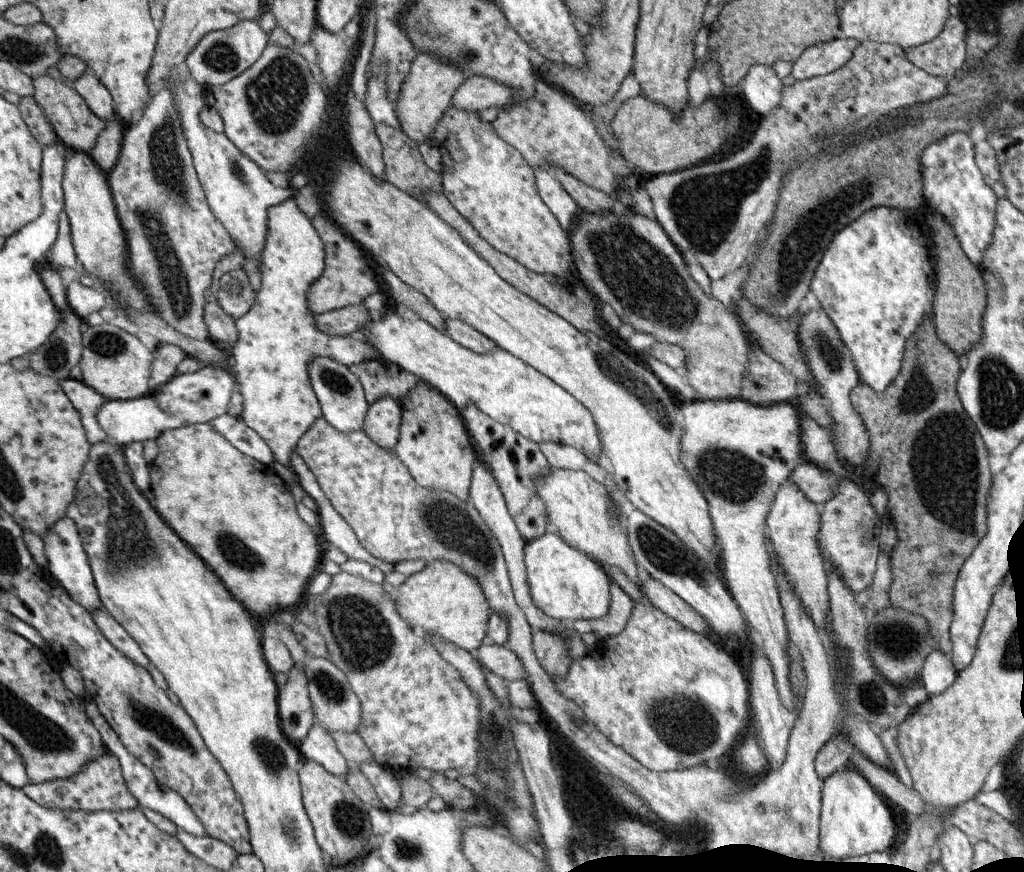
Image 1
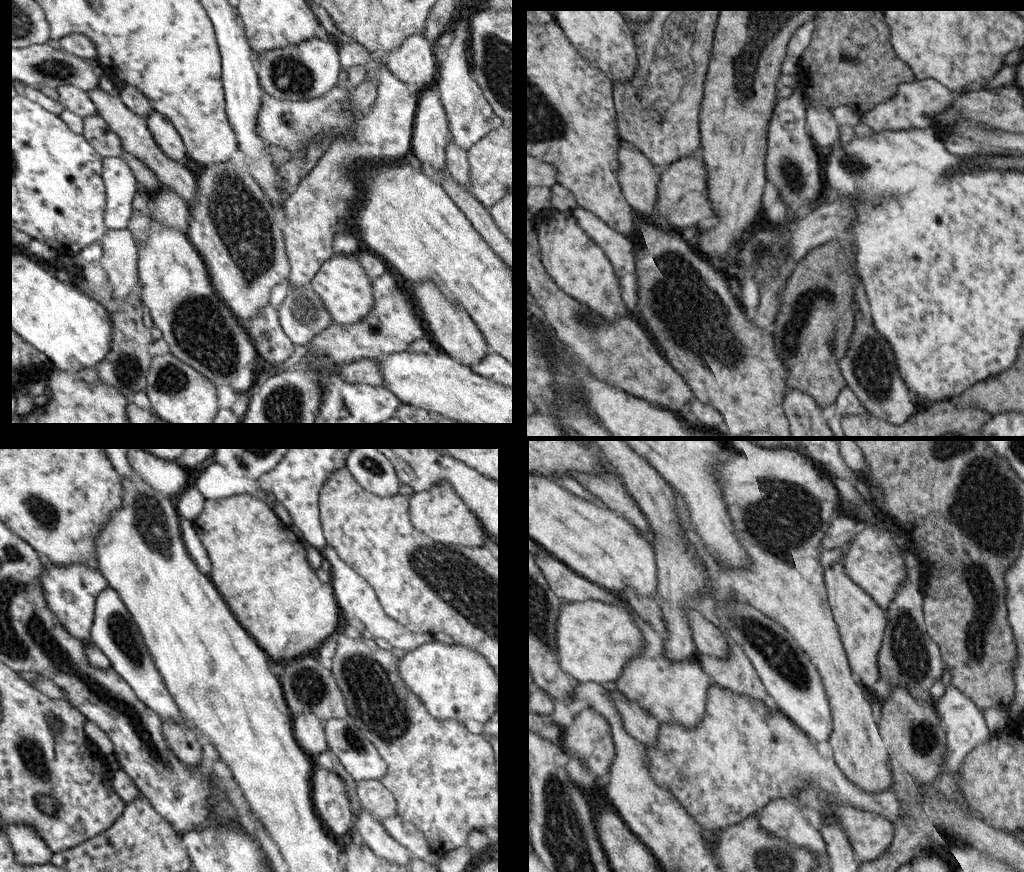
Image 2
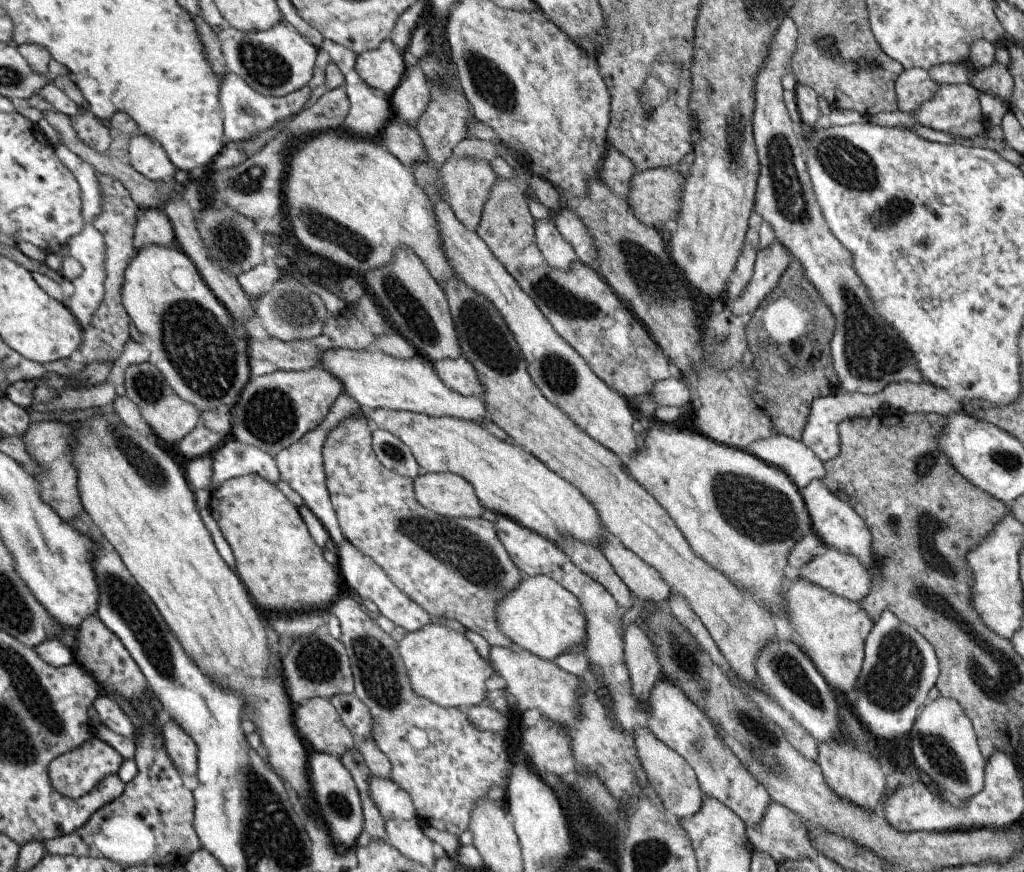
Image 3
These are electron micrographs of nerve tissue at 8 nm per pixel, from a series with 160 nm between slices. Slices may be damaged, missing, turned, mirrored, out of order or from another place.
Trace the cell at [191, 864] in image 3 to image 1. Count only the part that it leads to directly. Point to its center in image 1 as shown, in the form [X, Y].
[211, 850]

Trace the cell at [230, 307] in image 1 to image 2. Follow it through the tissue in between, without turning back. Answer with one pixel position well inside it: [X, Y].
[304, 315]

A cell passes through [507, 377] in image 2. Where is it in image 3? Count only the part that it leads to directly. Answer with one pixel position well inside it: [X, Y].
[458, 373]

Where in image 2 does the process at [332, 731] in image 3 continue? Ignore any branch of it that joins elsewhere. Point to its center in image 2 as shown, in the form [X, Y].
[310, 728]

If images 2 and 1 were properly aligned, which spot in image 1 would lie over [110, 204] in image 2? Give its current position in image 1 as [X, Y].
[45, 182]

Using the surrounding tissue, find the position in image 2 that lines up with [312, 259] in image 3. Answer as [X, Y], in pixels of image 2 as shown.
[329, 255]

